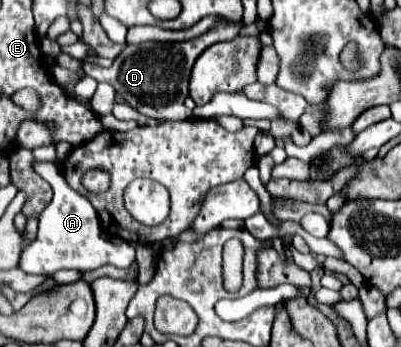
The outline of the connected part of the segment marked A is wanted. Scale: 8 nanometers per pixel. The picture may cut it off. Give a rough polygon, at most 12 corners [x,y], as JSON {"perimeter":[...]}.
{"perimeter":[[33,162],[53,188],[19,268],[129,268],[137,244],[103,236],[61,166]]}

